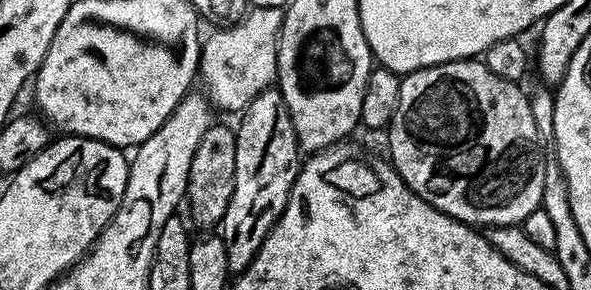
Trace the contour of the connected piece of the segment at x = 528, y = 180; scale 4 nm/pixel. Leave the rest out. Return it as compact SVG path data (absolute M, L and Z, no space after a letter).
M460 60L457 62L442 62L436 66L426 66L414 70L412 74L402 75L401 100L397 100L397 112L393 116L389 129L386 131L387 146L391 149L389 161L395 171L405 180L405 184L421 200L425 200L433 208L445 212L458 222L465 222L476 228L490 228L492 226L518 226L526 220L534 210L543 204L543 189L545 188L545 172L548 159L543 158L544 143L540 141L537 126L534 123L533 108L529 94L517 82L501 80L501 76L493 76L482 60Z

